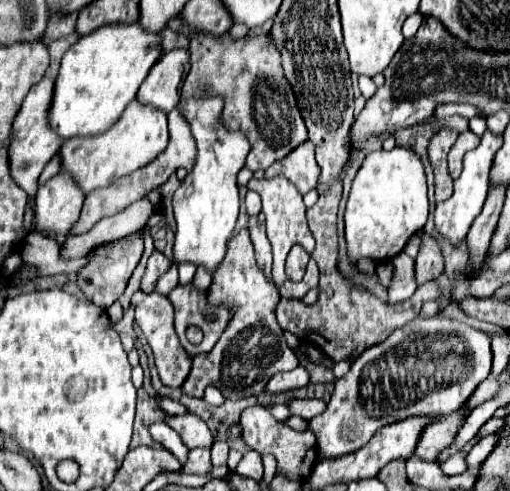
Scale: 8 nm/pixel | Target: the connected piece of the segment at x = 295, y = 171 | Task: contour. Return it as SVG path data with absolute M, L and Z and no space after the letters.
M311 141L297 145L287 157L283 157L283 161L275 161L275 165L271 165L265 171L267 179L277 177L277 175L287 177L299 189L301 195L311 191L319 181L319 165L315 161Z

